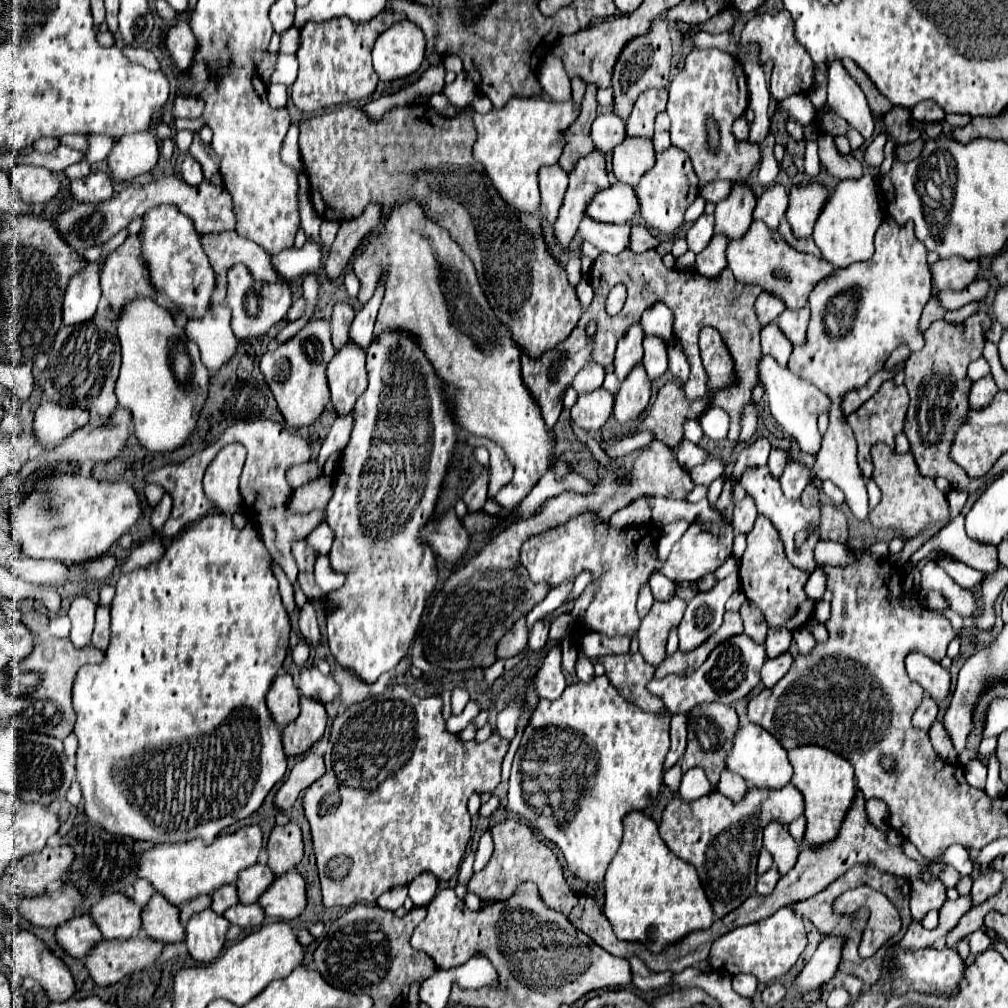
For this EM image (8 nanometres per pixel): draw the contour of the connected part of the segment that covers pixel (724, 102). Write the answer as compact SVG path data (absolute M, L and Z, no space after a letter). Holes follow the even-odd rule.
M711 48L711 50L693 50L687 60L685 68L671 80L669 84L669 102L667 114L671 118L671 146L689 154L693 162L693 170L703 184L717 182L717 180L737 180L747 178L755 164L759 162L759 146L747 142L735 142L731 134L733 120L737 120L749 104L749 90L743 66L737 58ZM707 118L717 122L721 132L719 146L715 152L709 150L707 140Z

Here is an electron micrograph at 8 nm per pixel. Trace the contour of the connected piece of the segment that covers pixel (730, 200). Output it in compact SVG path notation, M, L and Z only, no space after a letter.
M737 180L725 200L715 210L715 232L729 240L741 238L751 226L751 214L755 208L755 194L745 180Z

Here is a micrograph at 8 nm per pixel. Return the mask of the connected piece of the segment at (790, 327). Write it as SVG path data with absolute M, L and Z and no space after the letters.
M803 306L799 310L785 310L779 318L779 328L791 340L791 344L799 346L807 338L807 322L809 322L809 308Z

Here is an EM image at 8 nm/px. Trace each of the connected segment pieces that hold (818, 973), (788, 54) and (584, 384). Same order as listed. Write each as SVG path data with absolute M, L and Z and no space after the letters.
M823 936L815 956L805 964L805 968L797 976L797 986L801 992L811 992L823 982L829 982L837 974L837 966L841 962L841 950L845 946L843 936Z
M781 10L777 14L755 14L743 28L741 32L741 40L739 46L747 46L747 44L755 44L759 48L759 60L761 64L767 62L767 58L771 56L775 66L773 66L773 74L771 74L771 96L781 102L791 94L807 94L807 90L811 90L813 86L813 66L811 66L811 58L807 58L807 50L803 50L793 36L793 26L791 26L791 16L787 14L787 10Z
M587 362L587 366L581 368L581 372L575 376L573 380L573 388L583 394L583 392L591 392L597 390L603 384L605 378L605 370L603 366L599 366L597 362Z

